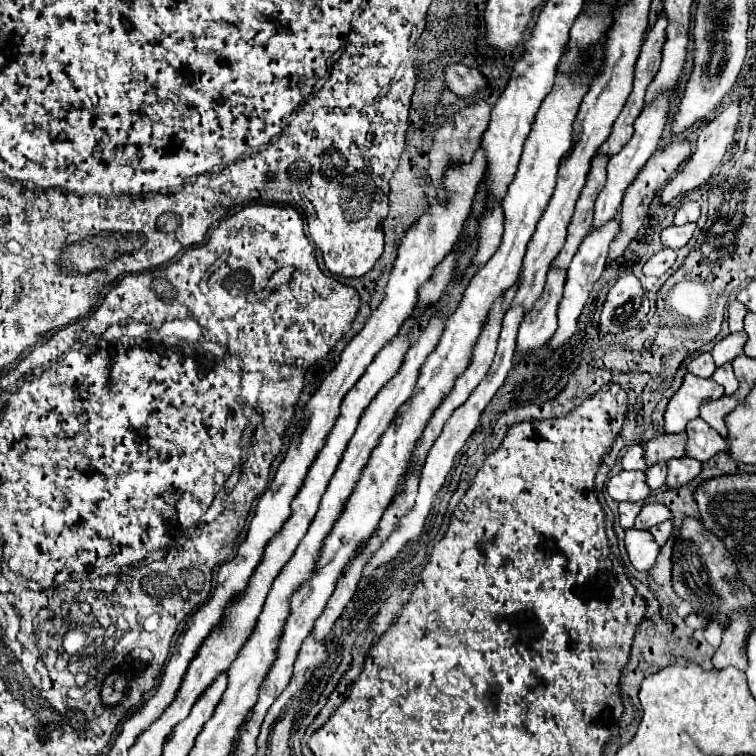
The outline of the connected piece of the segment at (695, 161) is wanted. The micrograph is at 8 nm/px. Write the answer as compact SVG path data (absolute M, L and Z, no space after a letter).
M740 100L732 102L724 112L720 112L712 122L704 124L698 132L698 140L696 140L696 150L694 154L684 162L680 174L676 174L660 192L660 206L668 206L674 198L682 196L688 190L694 190L702 184L706 184L706 180L712 176L712 172L720 166L726 150L730 144L734 144L734 134L736 134L736 124L740 118Z

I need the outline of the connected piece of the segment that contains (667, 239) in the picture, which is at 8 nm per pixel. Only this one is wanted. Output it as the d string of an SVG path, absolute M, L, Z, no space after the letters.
M684 224L684 226L668 226L662 230L662 244L666 248L672 248L672 250L678 250L682 246L688 244L688 240L692 238L694 234L694 228L696 224Z

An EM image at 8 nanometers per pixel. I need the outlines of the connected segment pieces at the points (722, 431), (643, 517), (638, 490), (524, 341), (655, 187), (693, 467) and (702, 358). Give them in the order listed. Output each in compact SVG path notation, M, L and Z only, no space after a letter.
M740 382L738 384L738 390L732 394L732 396L722 396L714 402L704 402L702 404L702 410L700 410L700 416L722 436L726 438L726 424L724 424L724 416L730 414L742 400L744 396L750 392L750 386L746 382Z
M648 502L648 504L642 504L642 510L640 510L640 514L634 522L634 528L648 530L650 526L656 526L656 524L660 524L664 520L670 520L670 518L672 518L672 514L664 504Z
M626 472L612 476L608 482L608 494L618 502L640 502L646 500L650 488L646 486L644 472Z
M552 268L546 278L542 298L536 302L534 310L526 314L518 330L518 352L522 356L528 356L530 352L542 348L556 332L556 322L558 322L556 310L562 298L564 282L566 282L566 272Z
M674 140L670 142L668 146L664 146L662 150L658 150L648 162L646 166L640 170L640 174L636 176L636 180L628 186L626 190L626 196L624 196L624 202L622 202L622 208L620 208L620 232L616 234L614 242L610 244L610 252L608 252L608 260L606 264L614 262L616 258L620 258L624 254L624 250L628 248L628 244L632 242L632 238L638 234L640 226L644 224L644 220L648 218L648 206L650 202L654 200L656 192L672 178L672 174L680 168L680 164L690 156L690 142L688 140Z
M682 456L682 458L672 458L670 462L666 462L668 466L668 478L666 478L666 486L668 488L680 488L686 482L694 480L700 474L702 464L690 456Z
M710 352L696 354L688 362L688 372L690 374L696 374L696 376L702 376L702 378L710 378L714 370L716 370L716 366L714 366L714 360L712 360L712 354Z

